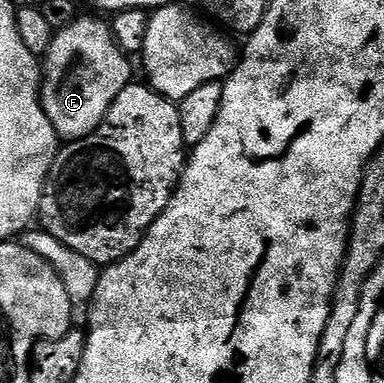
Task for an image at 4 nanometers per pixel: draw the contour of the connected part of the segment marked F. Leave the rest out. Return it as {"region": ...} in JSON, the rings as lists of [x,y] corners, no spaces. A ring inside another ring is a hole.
{"region":[[[78,17],[67,29],[56,32],[51,41],[51,49],[43,56],[43,74],[41,77],[41,104],[62,140],[85,139],[107,117],[115,97],[123,93],[123,89],[134,78],[130,56],[122,51],[115,41],[113,28],[101,19],[85,19]]]}

